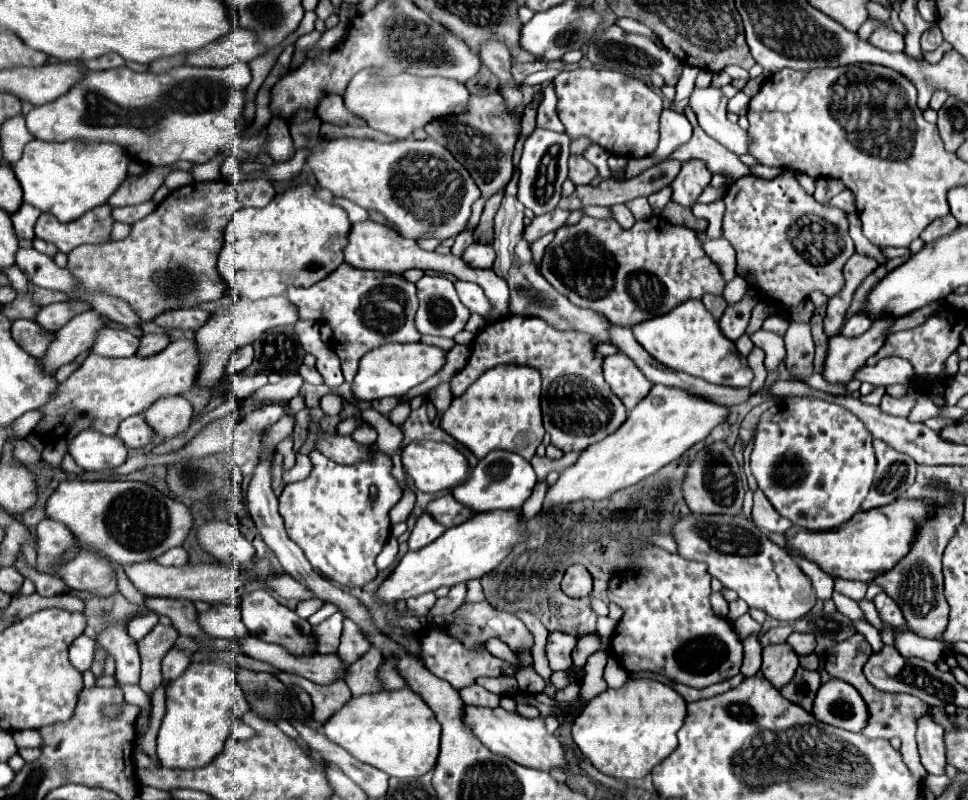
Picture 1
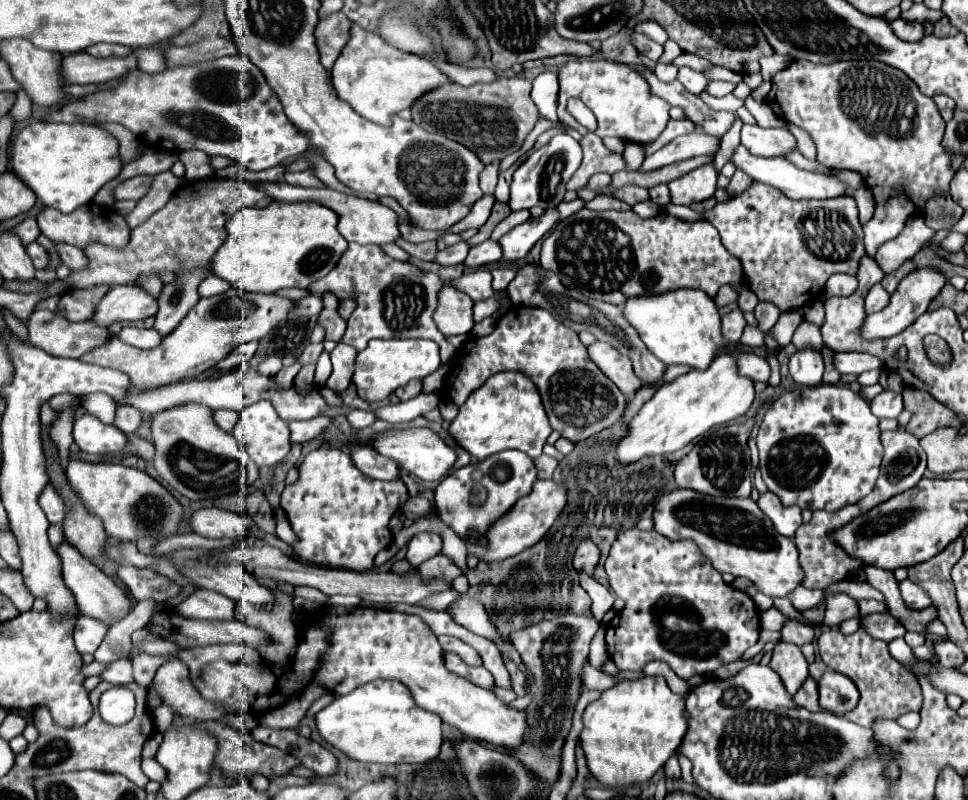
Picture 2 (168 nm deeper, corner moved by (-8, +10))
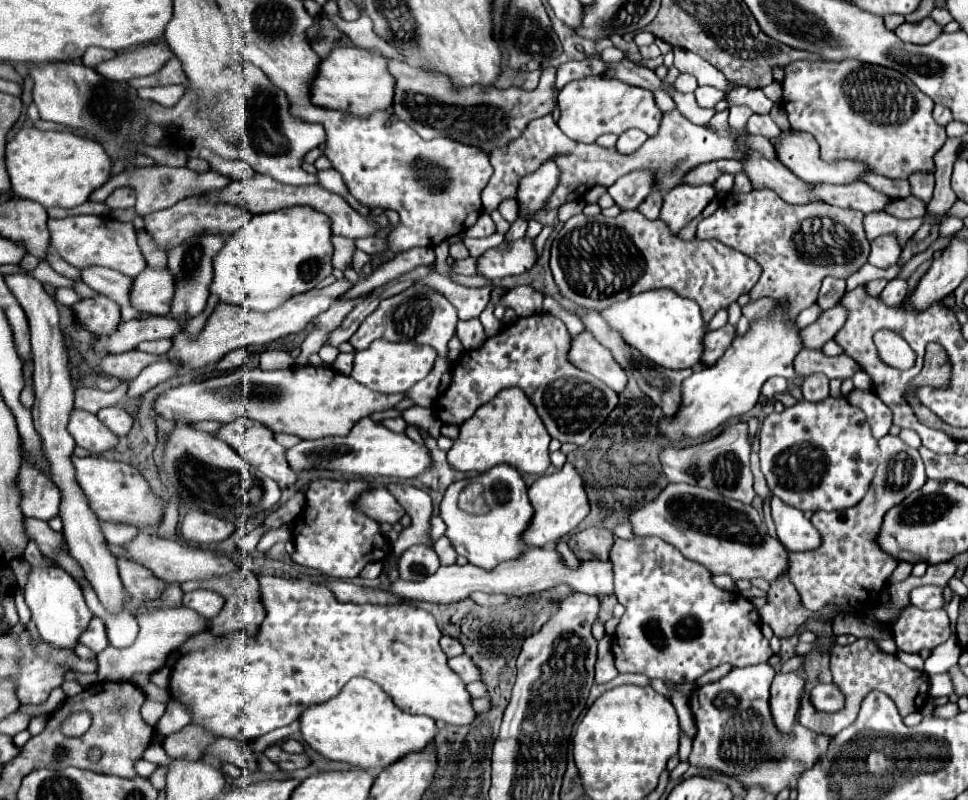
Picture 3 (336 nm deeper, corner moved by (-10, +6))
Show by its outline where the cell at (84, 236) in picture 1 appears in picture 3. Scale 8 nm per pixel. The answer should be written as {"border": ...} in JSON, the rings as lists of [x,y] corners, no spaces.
{"border":[[[68,216],[58,220],[48,220],[50,246],[72,266],[104,266],[118,270],[130,278],[136,278],[144,268],[146,260],[136,244],[136,230],[130,222],[118,222],[104,216]]]}

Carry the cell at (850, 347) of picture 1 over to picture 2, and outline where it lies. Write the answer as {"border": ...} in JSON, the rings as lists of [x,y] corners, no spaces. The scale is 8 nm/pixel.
{"border":[[[918,268],[918,270],[912,270],[896,288],[896,292],[892,294],[892,300],[890,304],[876,312],[876,314],[870,314],[862,326],[862,336],[868,338],[868,340],[874,340],[874,338],[890,338],[890,336],[896,336],[900,334],[906,326],[910,326],[918,316],[922,316],[930,302],[940,294],[942,286],[946,284],[946,276],[942,272],[938,272],[936,268]]]}

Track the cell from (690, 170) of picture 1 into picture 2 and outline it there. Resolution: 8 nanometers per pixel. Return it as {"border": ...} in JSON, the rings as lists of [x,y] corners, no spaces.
{"border":[[[706,164],[678,180],[672,180],[668,188],[672,204],[690,206],[694,202],[702,202],[716,192],[716,170],[712,164]]]}

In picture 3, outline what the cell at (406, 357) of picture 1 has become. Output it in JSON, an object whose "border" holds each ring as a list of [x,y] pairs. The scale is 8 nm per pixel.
{"border":[[[374,340],[370,344],[370,348],[356,352],[352,378],[356,382],[360,382],[362,386],[366,386],[374,392],[380,392],[380,394],[398,394],[398,392],[402,394],[430,374],[436,358],[438,358],[438,354],[430,346],[420,346],[420,344],[410,344],[410,342],[406,344],[406,342]]]}

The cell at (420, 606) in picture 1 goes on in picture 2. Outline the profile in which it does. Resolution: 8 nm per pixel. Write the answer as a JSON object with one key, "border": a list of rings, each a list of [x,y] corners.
{"border":[[[438,554],[438,556],[434,556],[432,560],[424,562],[418,570],[420,570],[420,574],[426,576],[426,578],[430,578],[430,576],[444,576],[444,578],[448,578],[448,580],[454,580],[456,576],[462,574],[462,570],[454,564],[454,560],[448,558],[448,556],[444,556],[444,554]]]}

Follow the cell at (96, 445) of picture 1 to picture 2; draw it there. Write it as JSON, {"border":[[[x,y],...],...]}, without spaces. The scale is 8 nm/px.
{"border":[[[82,414],[74,420],[74,442],[88,454],[112,454],[126,446],[126,434],[112,424],[102,424],[92,414]]]}

